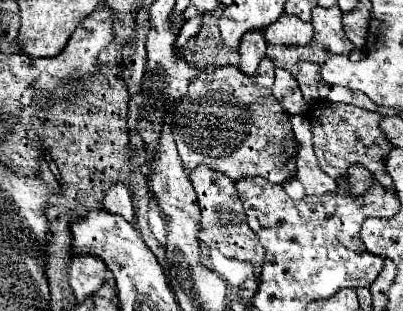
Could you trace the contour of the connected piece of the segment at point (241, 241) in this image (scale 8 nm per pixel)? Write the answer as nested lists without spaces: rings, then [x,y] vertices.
[[[198,167],[194,173],[190,173],[190,181],[192,181],[194,191],[198,195],[198,205],[202,211],[200,241],[206,243],[208,247],[218,249],[228,259],[252,261],[254,265],[260,267],[264,257],[266,257],[266,251],[264,251],[258,235],[246,223],[244,207],[242,207],[242,201],[238,197],[236,185],[230,179],[226,179],[226,175],[214,173],[208,167]]]

